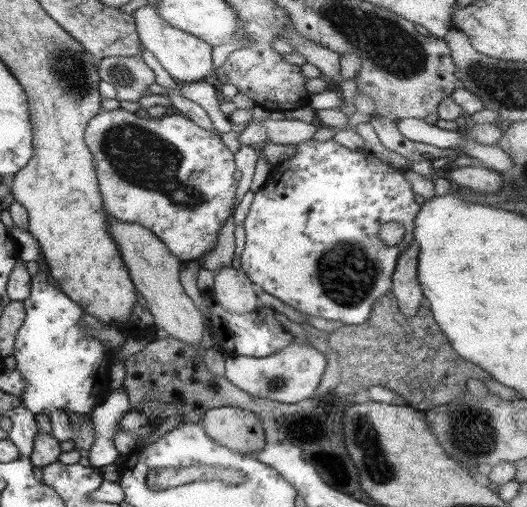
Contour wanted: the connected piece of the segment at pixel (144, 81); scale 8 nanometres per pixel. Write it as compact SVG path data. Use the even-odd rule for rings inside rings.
M141 56L132 57L103 57L97 61L97 74L102 83L110 83L116 91L116 100L136 103L141 97L146 95L146 87L154 80L153 71L142 61Z

